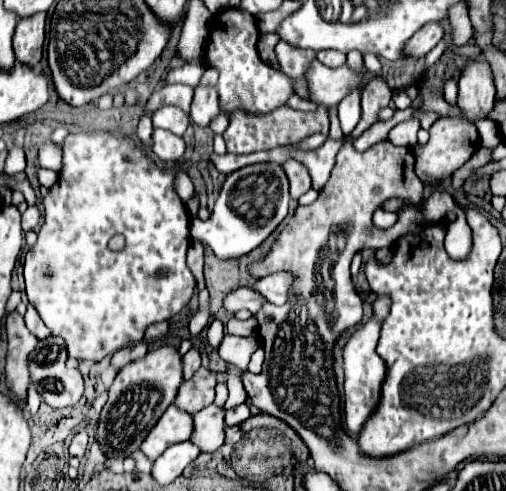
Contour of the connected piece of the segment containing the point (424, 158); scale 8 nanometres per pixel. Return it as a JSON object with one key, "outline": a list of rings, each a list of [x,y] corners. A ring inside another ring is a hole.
{"outline":[[[441,117],[441,119],[437,119],[431,125],[429,135],[431,137],[425,145],[416,145],[413,149],[413,154],[415,153],[415,173],[425,185],[439,183],[443,179],[451,177],[479,149],[477,127],[469,121],[465,121],[465,119],[461,121],[461,117]]]}

